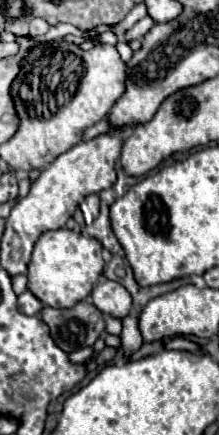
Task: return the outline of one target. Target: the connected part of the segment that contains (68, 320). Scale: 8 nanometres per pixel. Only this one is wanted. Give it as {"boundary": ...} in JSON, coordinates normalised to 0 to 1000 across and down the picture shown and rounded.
{"boundary":[[[356,694],[338,708],[210,703],[183,731],[228,749],[247,786],[292,809],[420,795],[475,763],[475,726],[420,694]]]}

